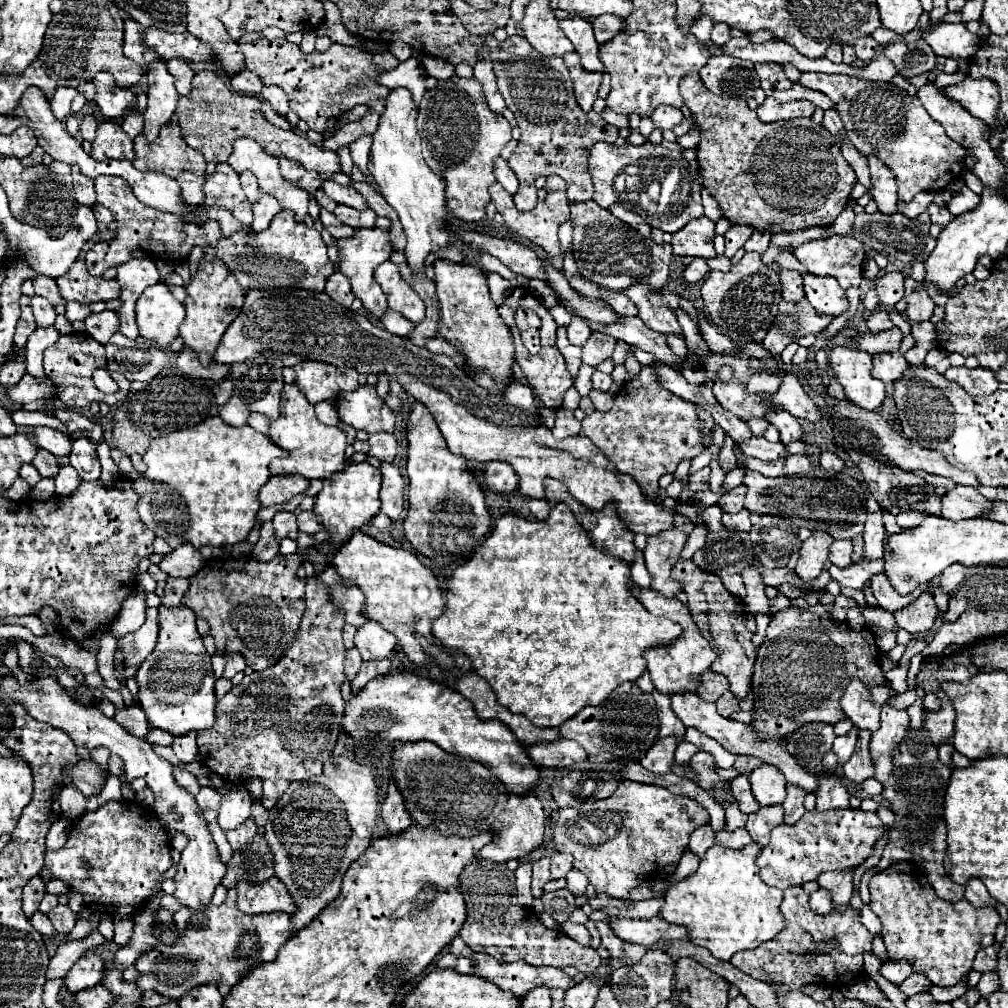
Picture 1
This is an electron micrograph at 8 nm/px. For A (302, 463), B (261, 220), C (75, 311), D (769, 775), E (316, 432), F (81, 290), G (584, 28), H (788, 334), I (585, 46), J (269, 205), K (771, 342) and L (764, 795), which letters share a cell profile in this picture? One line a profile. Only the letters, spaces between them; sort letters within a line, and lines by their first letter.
A E
B J
C
D L
F
G I
H K

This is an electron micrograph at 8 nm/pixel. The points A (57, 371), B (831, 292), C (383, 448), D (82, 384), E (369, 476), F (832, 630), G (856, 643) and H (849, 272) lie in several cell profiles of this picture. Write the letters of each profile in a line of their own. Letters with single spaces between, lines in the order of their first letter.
A D
B
C
E
F G
H

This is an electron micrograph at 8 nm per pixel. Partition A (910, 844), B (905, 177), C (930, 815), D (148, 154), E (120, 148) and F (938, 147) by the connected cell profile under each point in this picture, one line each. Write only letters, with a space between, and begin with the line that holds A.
A C
B F
D
E

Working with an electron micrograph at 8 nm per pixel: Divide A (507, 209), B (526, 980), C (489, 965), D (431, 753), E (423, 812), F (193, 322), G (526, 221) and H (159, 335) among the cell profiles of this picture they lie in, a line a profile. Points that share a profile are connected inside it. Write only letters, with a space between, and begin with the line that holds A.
A G
B C
D E
F
H

